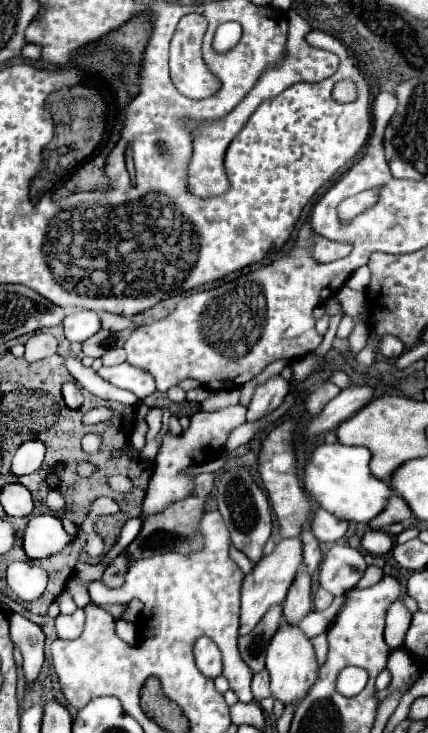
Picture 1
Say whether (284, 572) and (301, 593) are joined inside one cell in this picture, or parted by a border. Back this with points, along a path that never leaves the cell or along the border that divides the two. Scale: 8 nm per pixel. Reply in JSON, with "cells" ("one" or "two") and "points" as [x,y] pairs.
{"cells":"two","points":[[282,604],[297,573],[301,569]]}

